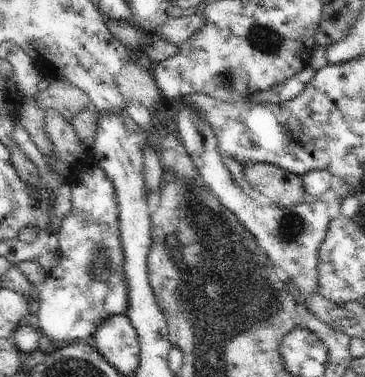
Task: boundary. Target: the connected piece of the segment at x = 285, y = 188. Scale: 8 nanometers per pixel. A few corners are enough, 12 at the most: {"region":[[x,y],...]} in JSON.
{"region":[[274,164],[248,165],[241,177],[279,207],[305,201],[302,176]]}

